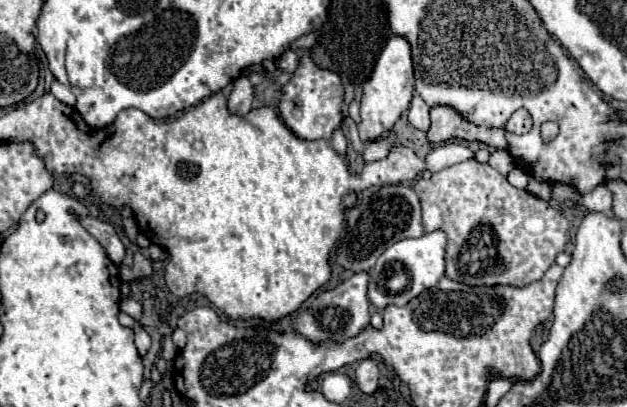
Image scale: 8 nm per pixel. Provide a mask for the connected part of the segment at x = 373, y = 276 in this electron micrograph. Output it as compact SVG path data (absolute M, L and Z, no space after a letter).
M443 231L425 233L417 239L401 239L391 245L377 259L375 267L369 271L369 287L367 297L375 309L385 309L387 305L407 305L421 291L431 289L445 273L445 245L447 237Z

